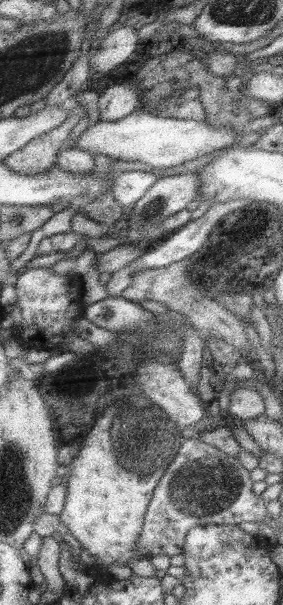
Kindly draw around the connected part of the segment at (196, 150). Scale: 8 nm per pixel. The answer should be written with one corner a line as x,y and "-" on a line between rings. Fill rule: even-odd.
135,110
131,115
116,122
99,121
81,133
75,147
91,154
105,154
111,160
139,160
153,168
171,168
202,156
210,155
237,140
235,131
223,125
213,127
207,123
193,120
180,120
155,115
153,112

